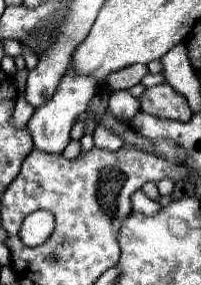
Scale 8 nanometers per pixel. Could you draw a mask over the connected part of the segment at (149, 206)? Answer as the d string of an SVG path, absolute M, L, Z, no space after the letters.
M141 189L131 195L131 203L133 203L133 211L145 213L145 215L153 215L153 213L157 213L157 209L161 209L161 205L157 201L149 199Z

